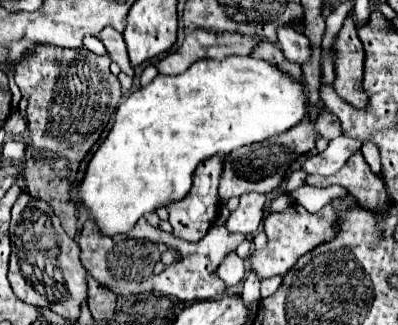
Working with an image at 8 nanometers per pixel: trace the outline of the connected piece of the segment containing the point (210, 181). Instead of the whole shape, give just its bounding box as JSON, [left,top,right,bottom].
[167,156,223,242]

